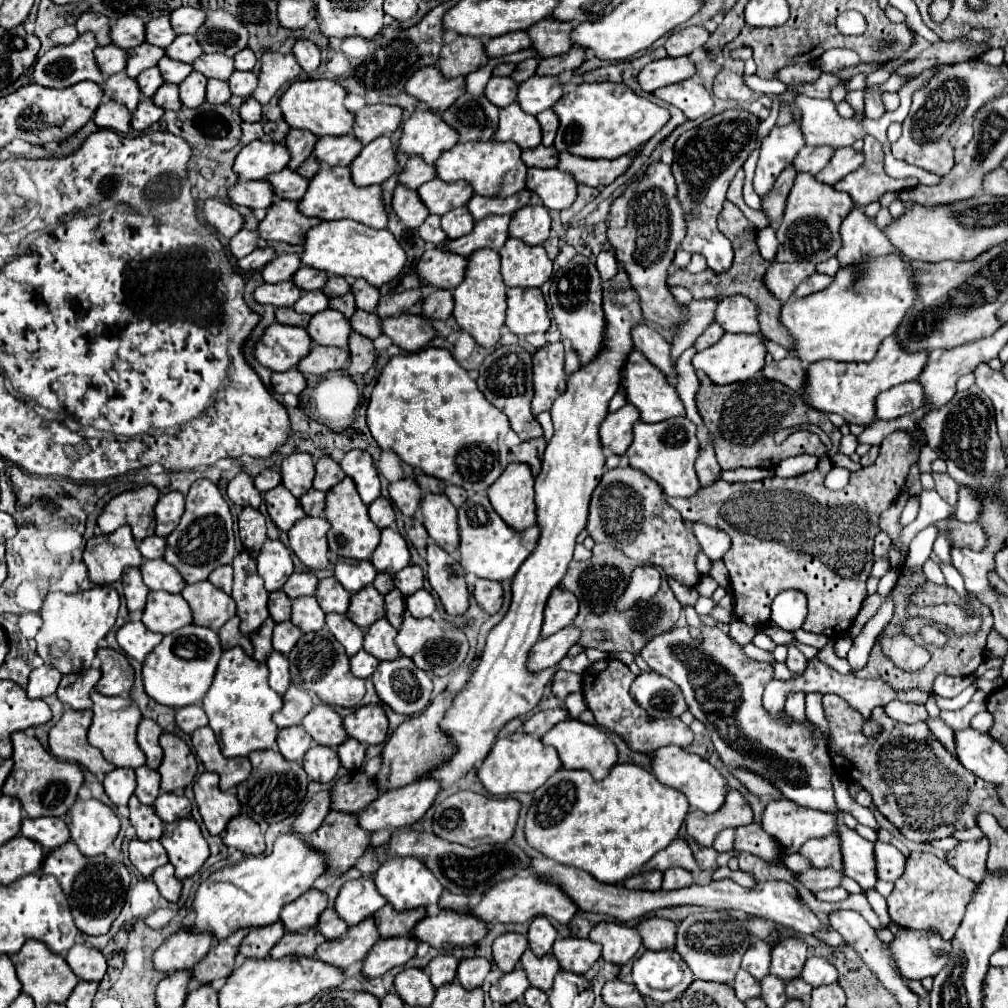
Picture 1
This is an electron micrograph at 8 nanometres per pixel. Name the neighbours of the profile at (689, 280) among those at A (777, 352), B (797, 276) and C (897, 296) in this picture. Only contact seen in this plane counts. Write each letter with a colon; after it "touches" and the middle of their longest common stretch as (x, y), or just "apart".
A: touches (777, 343)
B: touches (766, 287)
C: touches (783, 326)

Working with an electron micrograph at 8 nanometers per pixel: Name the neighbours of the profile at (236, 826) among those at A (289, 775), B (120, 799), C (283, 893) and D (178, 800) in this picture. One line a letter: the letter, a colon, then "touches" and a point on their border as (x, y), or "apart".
A: touches (253, 819)
B: apart
C: touches (254, 856)
D: apart

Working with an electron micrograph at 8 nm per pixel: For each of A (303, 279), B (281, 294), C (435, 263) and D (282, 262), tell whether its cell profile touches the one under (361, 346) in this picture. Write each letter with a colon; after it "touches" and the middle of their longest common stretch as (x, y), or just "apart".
A: apart
B: apart
C: apart
D: apart

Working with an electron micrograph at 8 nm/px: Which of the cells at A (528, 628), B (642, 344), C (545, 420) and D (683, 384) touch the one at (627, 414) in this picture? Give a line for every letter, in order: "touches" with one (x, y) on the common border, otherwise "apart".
A: touches (599, 436)
B: apart
C: apart
D: apart

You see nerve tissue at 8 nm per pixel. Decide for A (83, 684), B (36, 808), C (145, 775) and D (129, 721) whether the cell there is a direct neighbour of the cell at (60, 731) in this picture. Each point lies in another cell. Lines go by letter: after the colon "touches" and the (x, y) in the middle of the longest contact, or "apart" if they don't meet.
A: touches (77, 709)
B: touches (65, 759)
C: apart
D: touches (93, 746)

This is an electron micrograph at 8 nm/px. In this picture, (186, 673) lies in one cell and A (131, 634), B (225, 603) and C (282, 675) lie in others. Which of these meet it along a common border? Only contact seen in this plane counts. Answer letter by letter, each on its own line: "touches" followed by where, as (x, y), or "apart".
A: touches (153, 649)
B: touches (205, 627)
C: apart

